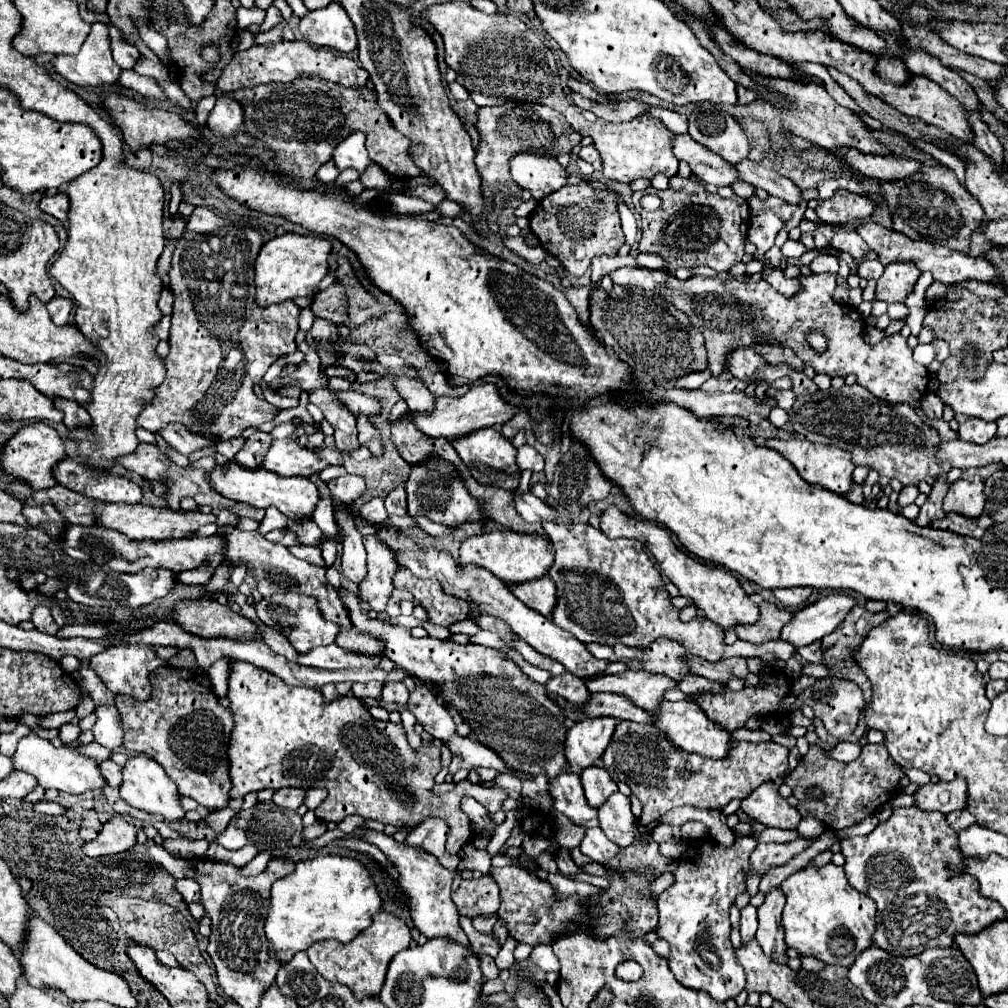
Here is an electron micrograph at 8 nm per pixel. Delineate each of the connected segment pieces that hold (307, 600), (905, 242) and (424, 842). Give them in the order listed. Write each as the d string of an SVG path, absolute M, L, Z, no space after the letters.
M274 594L274 596L264 598L262 602L254 604L254 608L256 608L258 618L266 626L270 626L270 628L278 630L280 634L284 634L290 640L290 644L296 648L296 652L300 652L300 654L306 654L306 652L310 652L316 646L334 644L336 634L340 630L336 624L324 622L324 618L320 618L318 604L310 596L302 596L302 594Z
M868 222L866 226L856 230L864 242L878 254L878 260L886 266L892 262L914 261L921 271L930 271L934 280L944 282L962 282L962 280L978 280L978 282L996 282L1000 280L1000 270L992 266L986 258L972 258L962 252L954 252L946 246L932 246L926 242L912 242L910 238L902 236L900 232L886 230L874 222Z
M430 818L428 822L422 822L418 828L414 828L404 844L408 846L420 846L424 852L432 854L438 858L438 862L448 868L448 870L456 870L458 864L460 864L460 858L458 856L452 856L444 844L446 844L446 838L448 838L448 826L444 820L440 818Z

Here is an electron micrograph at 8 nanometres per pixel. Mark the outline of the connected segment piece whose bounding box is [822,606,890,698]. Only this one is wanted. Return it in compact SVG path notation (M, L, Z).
M856 606L848 620L842 622L840 628L836 628L832 634L822 638L822 650L824 650L824 666L832 670L838 678L848 678L856 682L862 688L862 694L866 698L866 692L870 692L870 682L864 676L864 672L854 662L854 650L864 640L864 634L868 634L870 628L882 624L890 614L884 612L868 612L864 606Z

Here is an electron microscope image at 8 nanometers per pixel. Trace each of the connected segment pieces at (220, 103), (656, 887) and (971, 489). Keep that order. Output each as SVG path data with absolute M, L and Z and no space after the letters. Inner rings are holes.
M220 96L210 112L210 130L216 136L232 136L234 130L242 124L242 118L242 104L238 100Z
M666 872L666 874L658 876L658 878L652 882L652 886L650 886L650 888L652 888L652 892L658 896L658 894L660 894L660 892L664 892L666 888L670 888L670 886L672 886L672 882L674 882L674 876Z
M980 476L958 480L948 488L944 498L944 512L956 512L966 518L980 518L984 512L984 484Z

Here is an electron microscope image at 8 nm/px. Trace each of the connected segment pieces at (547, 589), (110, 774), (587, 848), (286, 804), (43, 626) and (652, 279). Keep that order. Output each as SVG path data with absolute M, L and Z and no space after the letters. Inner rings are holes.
M548 576L534 578L530 582L508 584L508 590L528 608L544 614L546 618L552 616L552 606L556 604L556 588L552 586L552 580Z
M102 762L100 764L100 770L102 770L102 774L104 774L104 778L106 778L106 782L108 782L108 786L120 786L122 784L122 766L118 766L118 764L114 764L114 762Z
M588 828L584 838L582 838L582 844L580 844L580 852L590 856L598 864L602 864L608 858L616 856L618 850L620 848L614 842L610 842L600 828Z
M280 788L274 792L272 802L276 802L276 806L296 810L304 802L304 790L302 788Z
M38 604L34 608L34 612L32 612L32 624L34 624L36 630L40 630L44 634L56 634L58 632L58 626L54 624L48 608L44 608L42 604Z
M614 270L610 272L610 278L614 284L622 284L622 286L638 286L644 290L654 290L660 288L662 296L668 296L670 300L676 300L678 308L694 322L694 326L702 332L704 340L706 340L706 350L708 350L708 364L714 376L718 376L724 370L724 350L732 350L732 346L756 346L760 344L768 344L768 342L780 342L782 346L788 346L796 352L796 356L808 364L812 364L812 368L816 370L816 374L828 374L828 376L848 376L848 374L856 374L858 376L858 384L864 386L866 390L870 390L874 396L888 400L888 402L906 402L912 404L916 412L920 412L922 420L932 426L934 430L938 430L938 434L942 436L942 440L952 440L956 438L956 432L950 430L948 422L944 420L928 420L920 408L920 400L928 390L928 380L930 374L926 370L926 366L914 362L912 358L912 348L908 346L906 338L902 334L892 334L882 338L878 344L868 344L864 342L862 334L864 334L864 318L858 314L856 308L852 306L844 306L844 304L836 304L832 300L834 288L836 288L836 276L834 274L814 274L814 276L800 276L800 282L804 282L804 290L792 298L784 298L782 294L776 294L776 290L772 290L772 286L764 280L758 282L740 282L740 280L720 280L720 278L702 278L702 276L694 276L690 280L680 282L676 276L672 276L670 272L664 270ZM808 330L822 330L828 336L828 356L820 356L816 354L808 344L806 344L806 332Z

